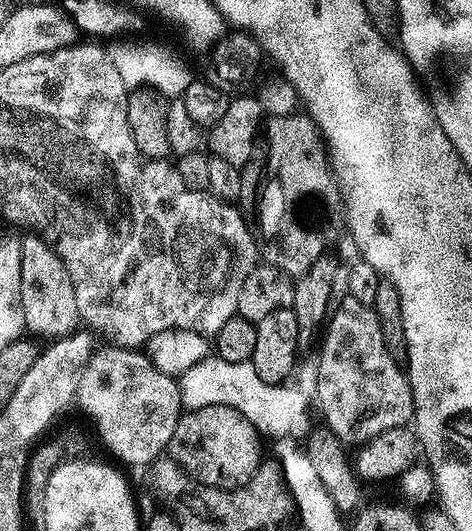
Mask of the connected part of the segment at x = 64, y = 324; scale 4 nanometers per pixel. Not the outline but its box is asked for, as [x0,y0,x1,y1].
[19,237,78,341]

